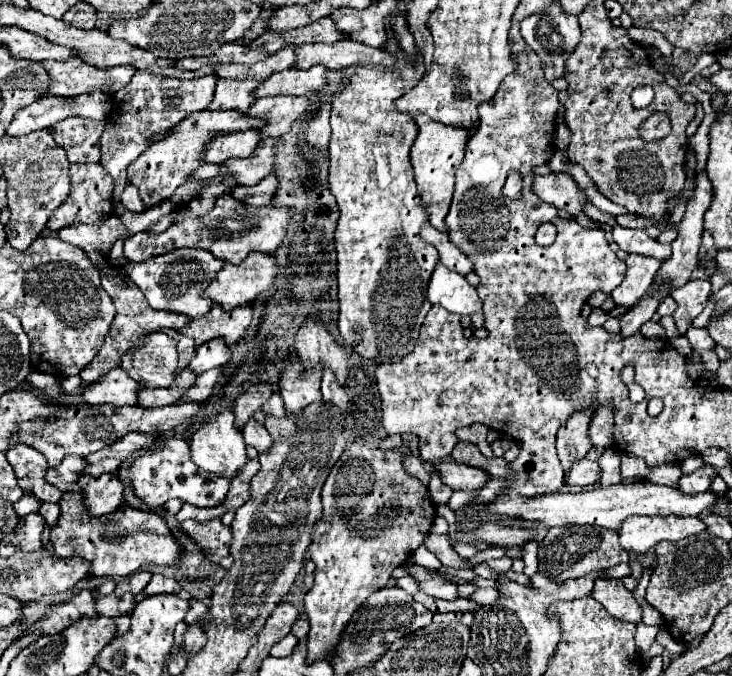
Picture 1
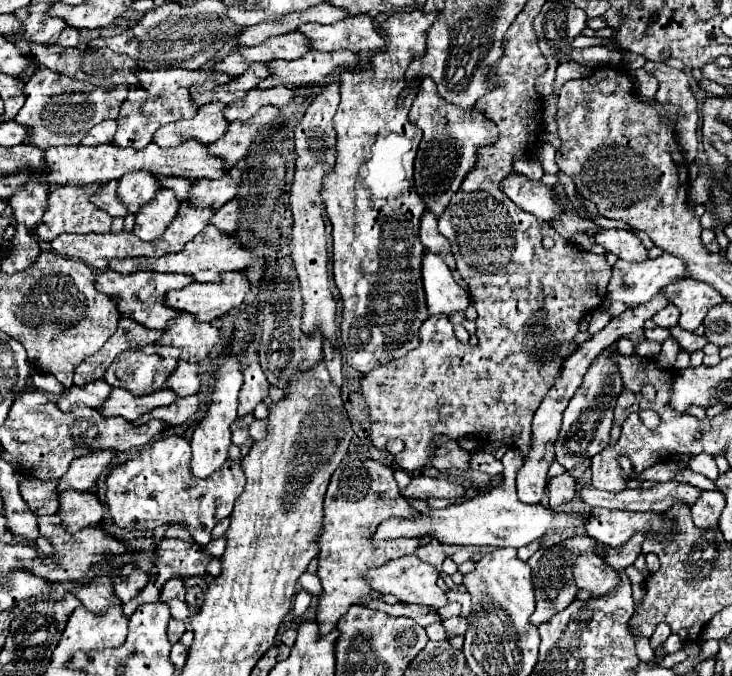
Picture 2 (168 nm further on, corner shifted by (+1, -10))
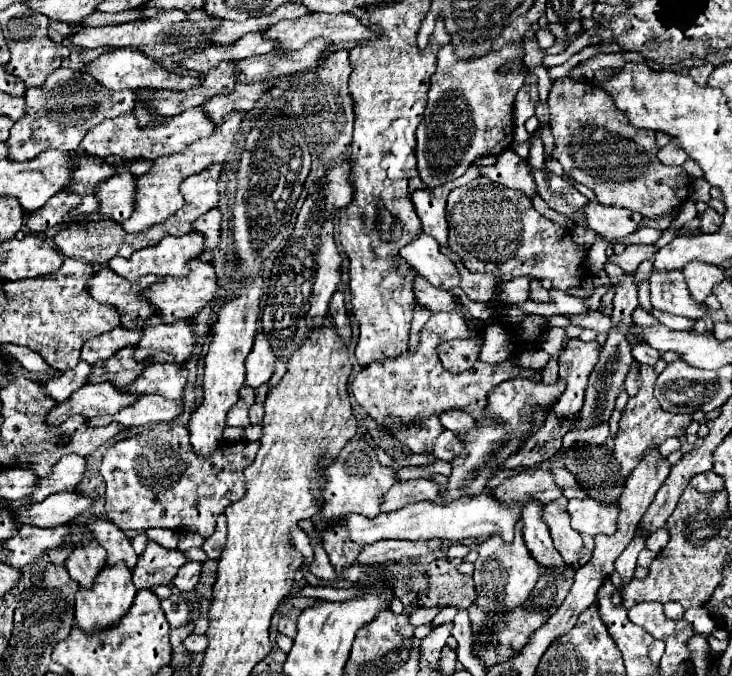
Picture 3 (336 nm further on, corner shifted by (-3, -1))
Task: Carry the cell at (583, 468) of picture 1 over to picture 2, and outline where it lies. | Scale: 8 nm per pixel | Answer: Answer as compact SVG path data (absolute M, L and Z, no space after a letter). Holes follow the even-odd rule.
M562 473L554 479L550 479L550 483L548 483L548 491L550 491L548 505L552 509L558 509L558 507L570 503L576 497L576 487L580 487L580 485L582 483L576 481L570 473Z

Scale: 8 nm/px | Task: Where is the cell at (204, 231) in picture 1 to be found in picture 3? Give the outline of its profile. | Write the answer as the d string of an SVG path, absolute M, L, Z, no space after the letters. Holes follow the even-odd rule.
M184 234L180 238L176 236L166 236L162 238L156 246L152 248L144 248L140 252L136 252L132 258L112 258L108 262L108 268L112 268L112 272L116 272L118 276L126 278L126 280L138 280L140 276L148 276L148 274L154 274L154 276L184 276L188 274L188 260L192 258L198 258L202 254L202 248L204 248L204 238L202 234Z

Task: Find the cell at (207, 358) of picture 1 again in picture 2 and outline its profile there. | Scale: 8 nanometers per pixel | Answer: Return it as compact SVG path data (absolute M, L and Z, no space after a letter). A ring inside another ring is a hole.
M180 361L176 371L168 377L166 387L170 387L178 397L198 393L198 389L200 389L200 365Z

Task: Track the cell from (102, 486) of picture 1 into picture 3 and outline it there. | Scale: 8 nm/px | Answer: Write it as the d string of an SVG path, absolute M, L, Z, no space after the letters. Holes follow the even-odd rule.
M56 492L50 494L46 500L30 504L22 512L16 512L18 524L30 524L40 528L68 524L70 520L78 518L82 512L92 508L92 500L78 492Z

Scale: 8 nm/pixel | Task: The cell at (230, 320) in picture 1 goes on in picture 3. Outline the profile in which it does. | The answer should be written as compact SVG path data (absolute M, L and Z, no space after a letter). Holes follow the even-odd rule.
M150 318L148 322L144 322L142 338L136 346L136 358L140 358L140 362L144 362L146 366L150 366L148 358L152 358L152 364L182 364L192 356L194 348L196 338L188 320L172 324L160 322L158 326L154 326L154 320Z

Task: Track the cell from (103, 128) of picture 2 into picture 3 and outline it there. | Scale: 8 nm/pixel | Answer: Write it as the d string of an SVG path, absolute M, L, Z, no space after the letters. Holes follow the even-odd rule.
M200 108L186 110L178 116L164 118L160 122L148 122L148 126L140 126L136 114L124 114L112 120L100 122L100 126L94 126L88 130L80 146L98 158L108 158L108 156L120 156L128 160L154 160L160 156L170 156L170 154L180 154L184 152L194 140L206 138L214 132L214 124L204 116Z

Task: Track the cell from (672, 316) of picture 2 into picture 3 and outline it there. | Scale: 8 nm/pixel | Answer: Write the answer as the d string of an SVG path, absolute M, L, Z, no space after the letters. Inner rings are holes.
M682 270L650 272L650 302L656 310L686 318L704 318L708 308L692 300Z

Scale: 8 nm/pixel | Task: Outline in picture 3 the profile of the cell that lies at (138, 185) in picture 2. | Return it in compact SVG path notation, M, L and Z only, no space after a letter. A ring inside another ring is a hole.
M126 170L114 174L112 178L104 180L100 186L96 186L94 196L98 200L98 212L108 216L114 222L124 222L132 214L132 202L134 202L134 176Z

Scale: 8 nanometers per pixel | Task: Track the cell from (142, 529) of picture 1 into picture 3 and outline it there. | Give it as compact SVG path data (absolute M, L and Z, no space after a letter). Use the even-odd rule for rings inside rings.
M18 526L16 534L4 540L4 548L10 552L4 562L10 566L22 568L34 562L42 552L58 548L64 540L68 540L68 526L56 528L36 528L36 526Z

